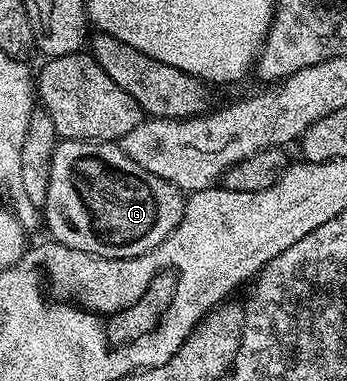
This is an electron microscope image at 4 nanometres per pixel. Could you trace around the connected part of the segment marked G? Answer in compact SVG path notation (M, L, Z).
M68 138L57 143L50 162L44 207L49 237L101 258L135 258L160 244L180 224L184 194L128 160L121 145Z

